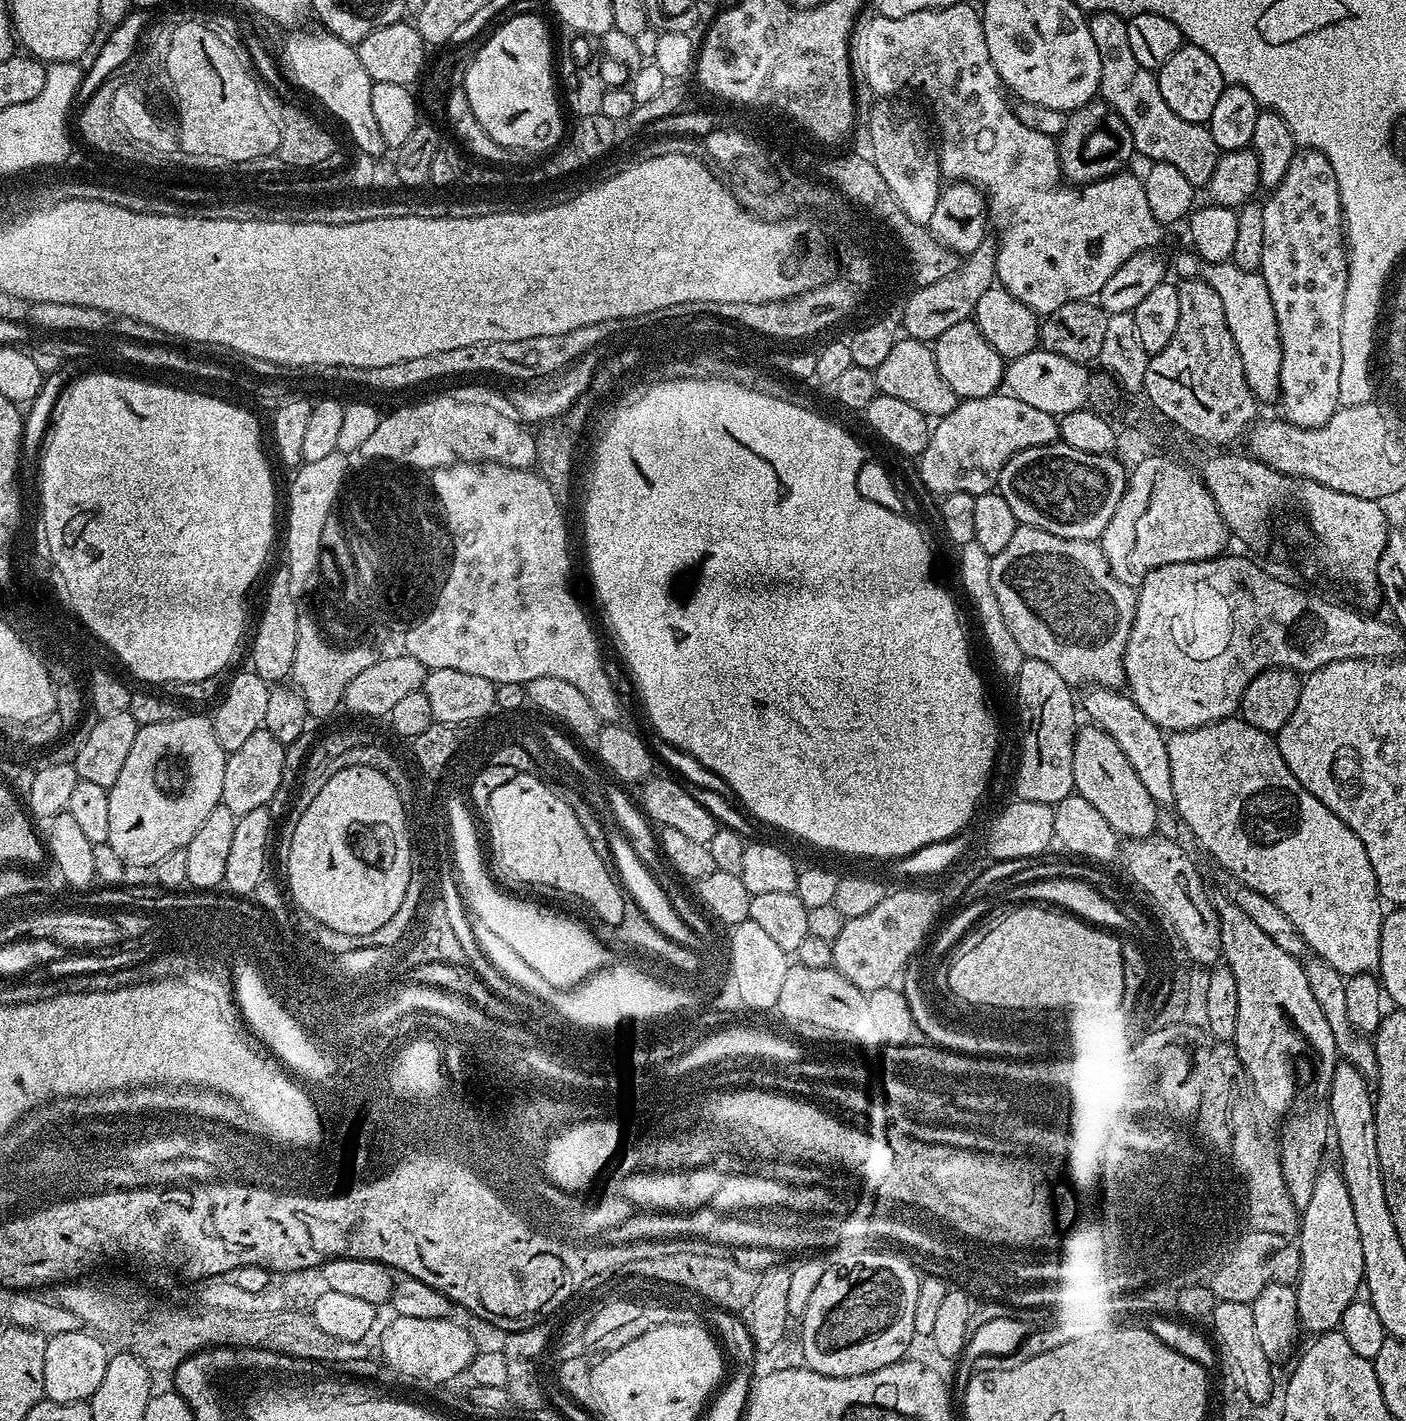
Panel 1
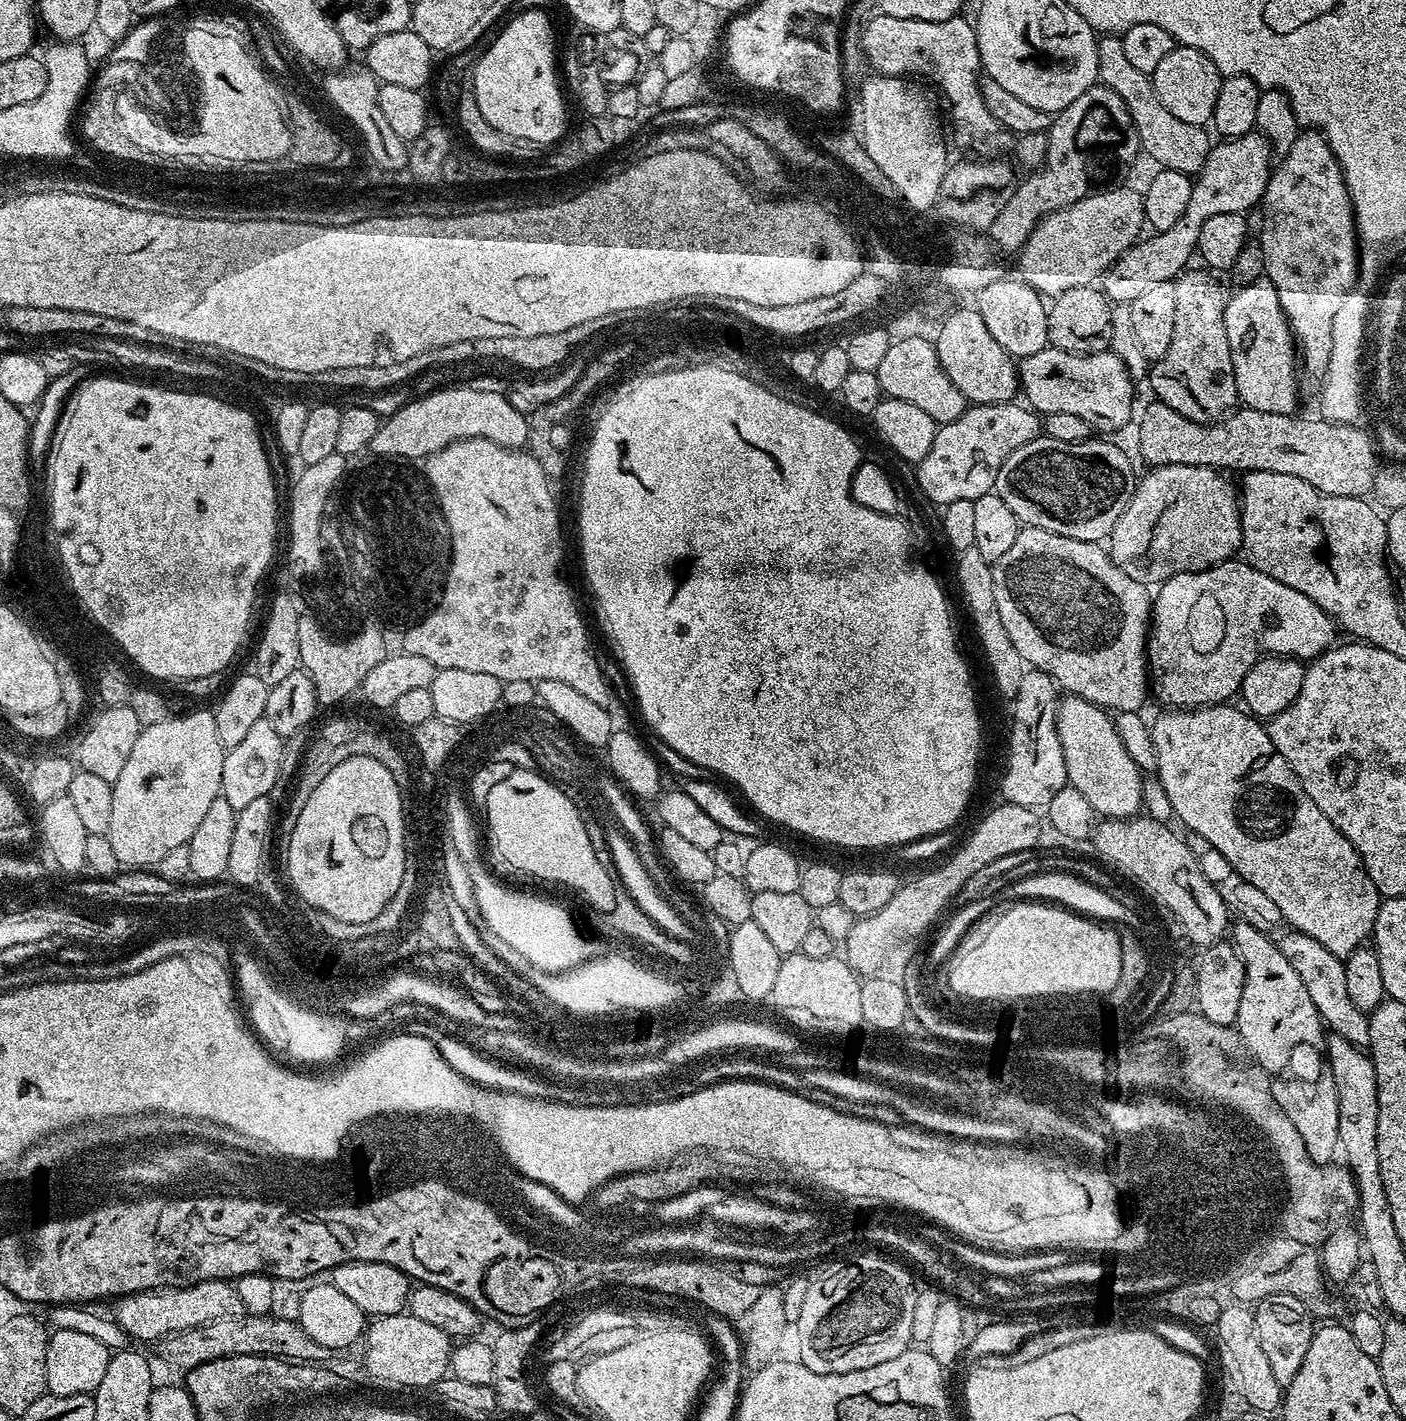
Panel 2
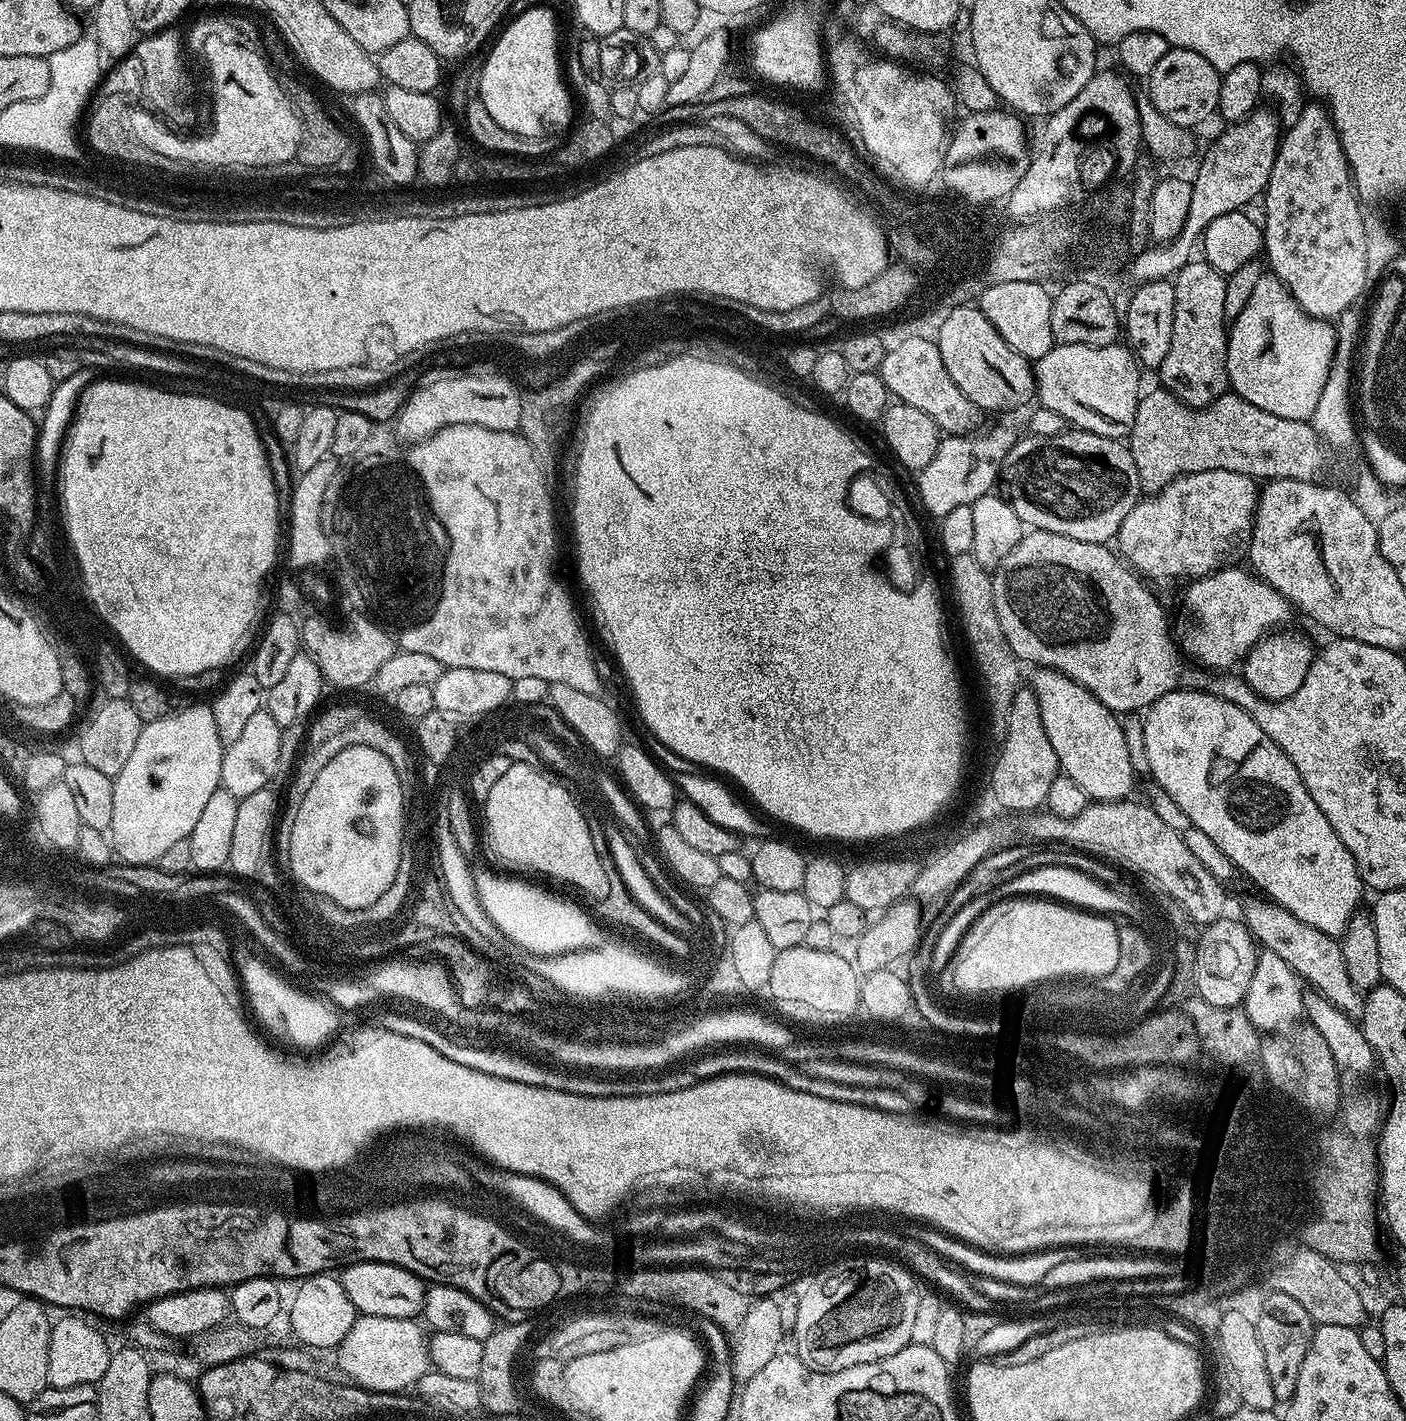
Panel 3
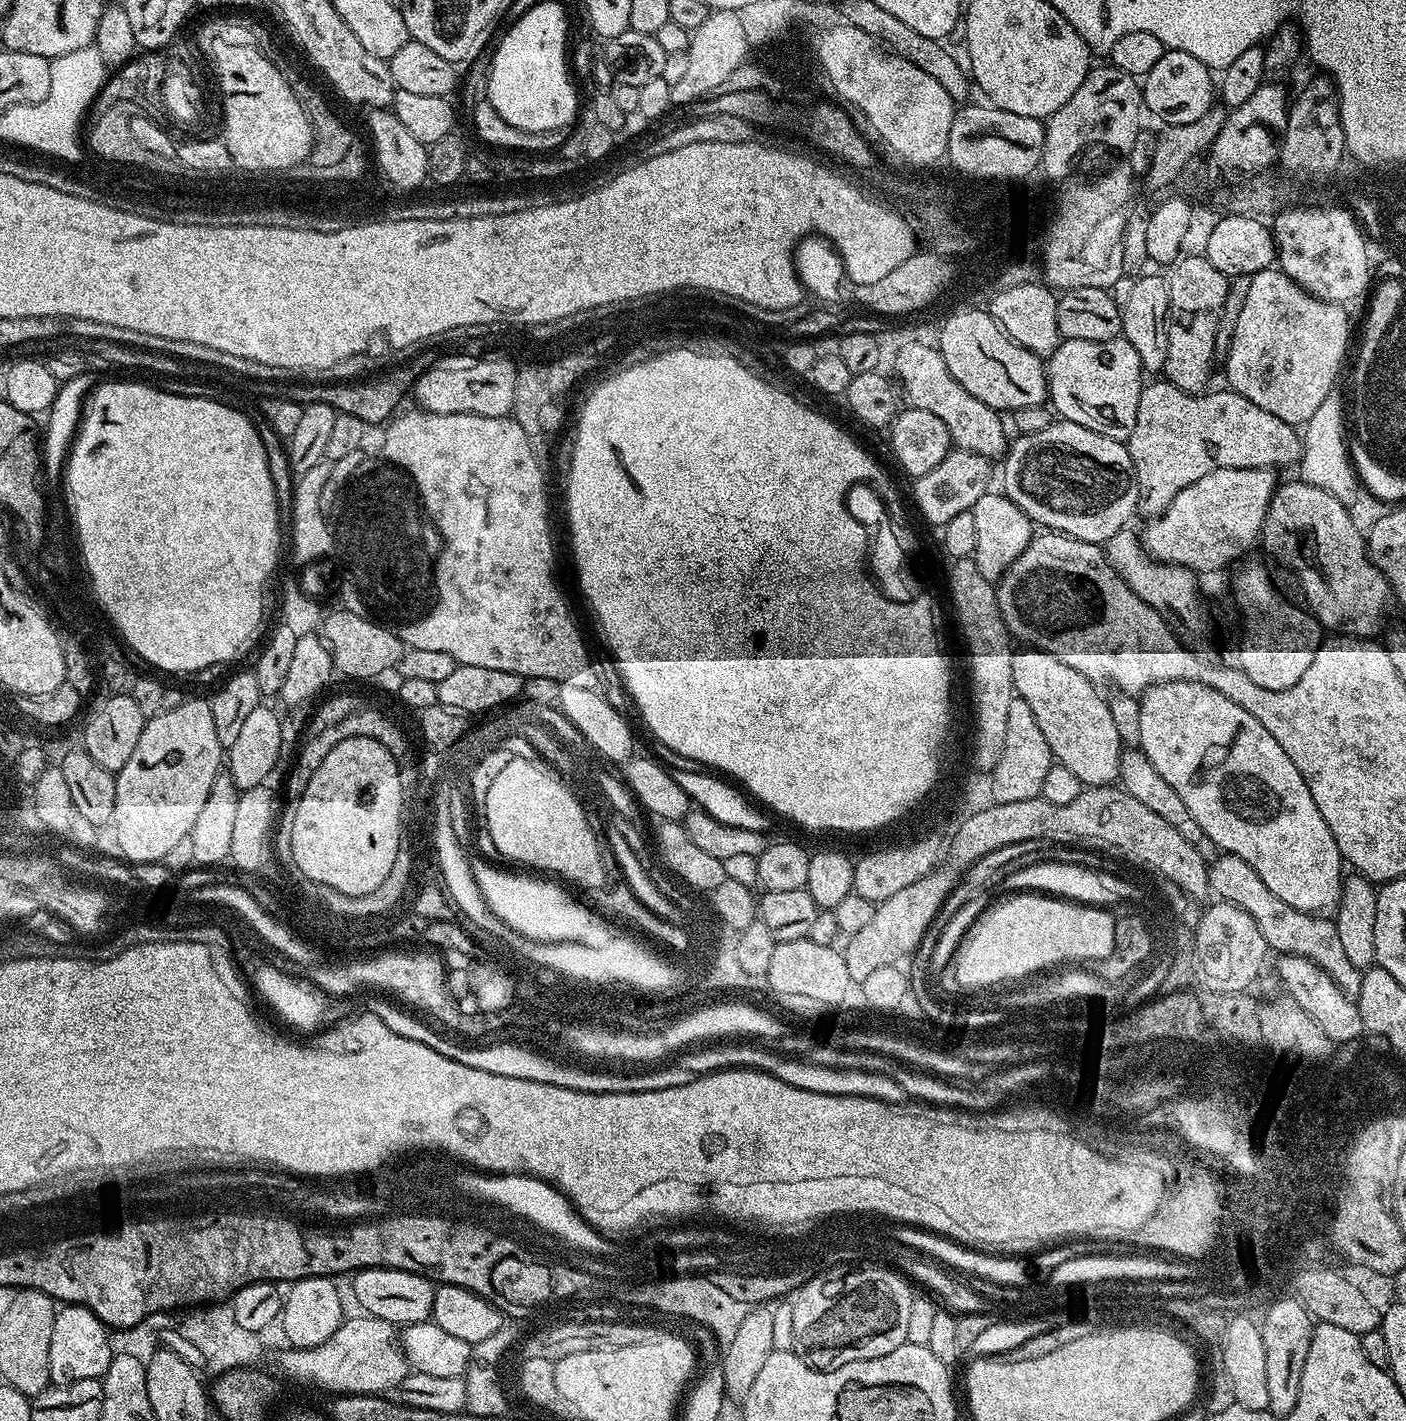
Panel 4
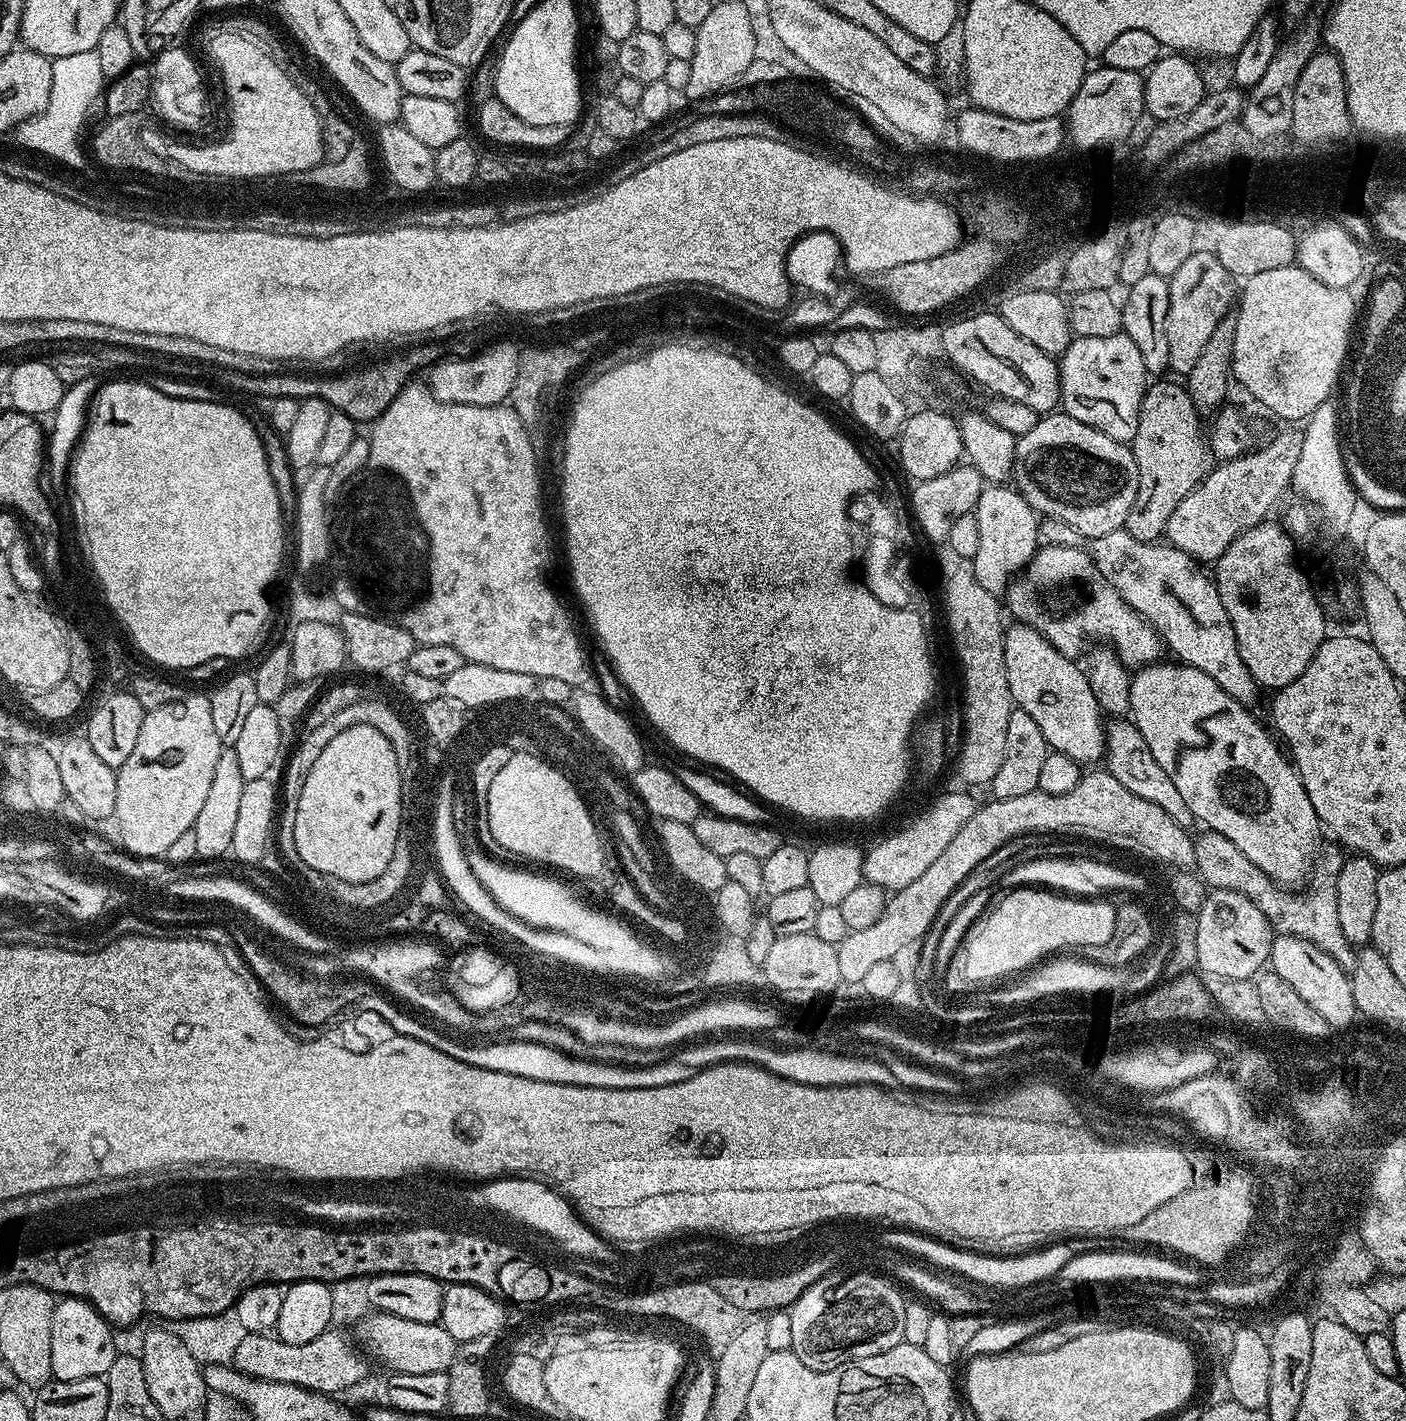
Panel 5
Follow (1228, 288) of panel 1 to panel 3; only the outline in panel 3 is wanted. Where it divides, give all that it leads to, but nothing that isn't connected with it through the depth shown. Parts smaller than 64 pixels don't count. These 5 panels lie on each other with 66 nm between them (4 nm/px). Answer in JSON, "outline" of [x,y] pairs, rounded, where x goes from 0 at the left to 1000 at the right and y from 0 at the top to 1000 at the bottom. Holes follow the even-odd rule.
{"outline":[[[904,193],[895,196],[895,201],[892,207],[889,207],[889,213],[886,213],[883,221],[881,221],[881,224],[876,226],[873,231],[872,260],[876,275],[886,280],[886,283],[895,286],[895,289],[909,291],[909,294],[932,296],[937,286],[937,280],[940,280],[940,272],[943,272],[950,251],[950,230],[945,226],[930,222],[926,215],[923,215],[922,210],[917,207],[916,202]]]}

